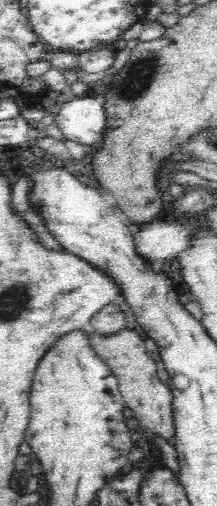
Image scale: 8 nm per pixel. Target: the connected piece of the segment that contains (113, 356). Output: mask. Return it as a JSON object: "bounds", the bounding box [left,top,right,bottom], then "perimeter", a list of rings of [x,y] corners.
{"bounds":[85,329,174,439],"perimeter":[[[123,329],[117,333],[109,333],[109,335],[102,335],[96,331],[85,333],[87,333],[89,346],[93,349],[95,356],[99,357],[99,360],[103,361],[115,375],[125,407],[134,411],[133,417],[137,418],[139,428],[146,430],[154,437],[171,439],[174,434],[173,396],[167,383],[161,382],[158,377],[158,363],[147,354],[143,337],[135,329]]]}

